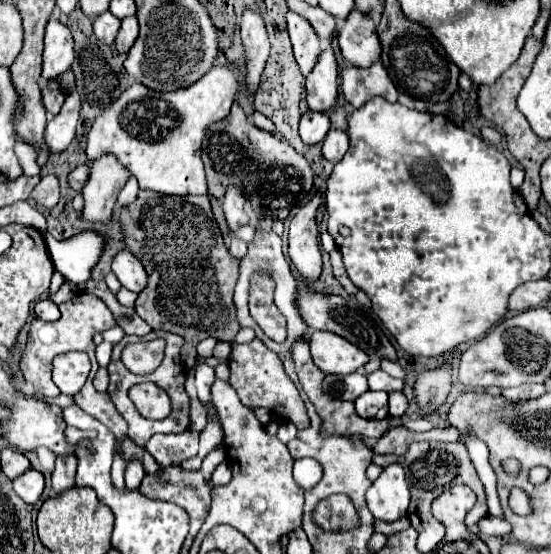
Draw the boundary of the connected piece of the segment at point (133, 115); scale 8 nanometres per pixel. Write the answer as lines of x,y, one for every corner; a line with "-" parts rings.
231,63
213,67
193,85
169,93
149,91
149,87
135,81
91,127
87,155
91,161
103,153
117,155
133,171
141,189
163,195
207,195
201,143
207,125
229,115
237,89
239,71

